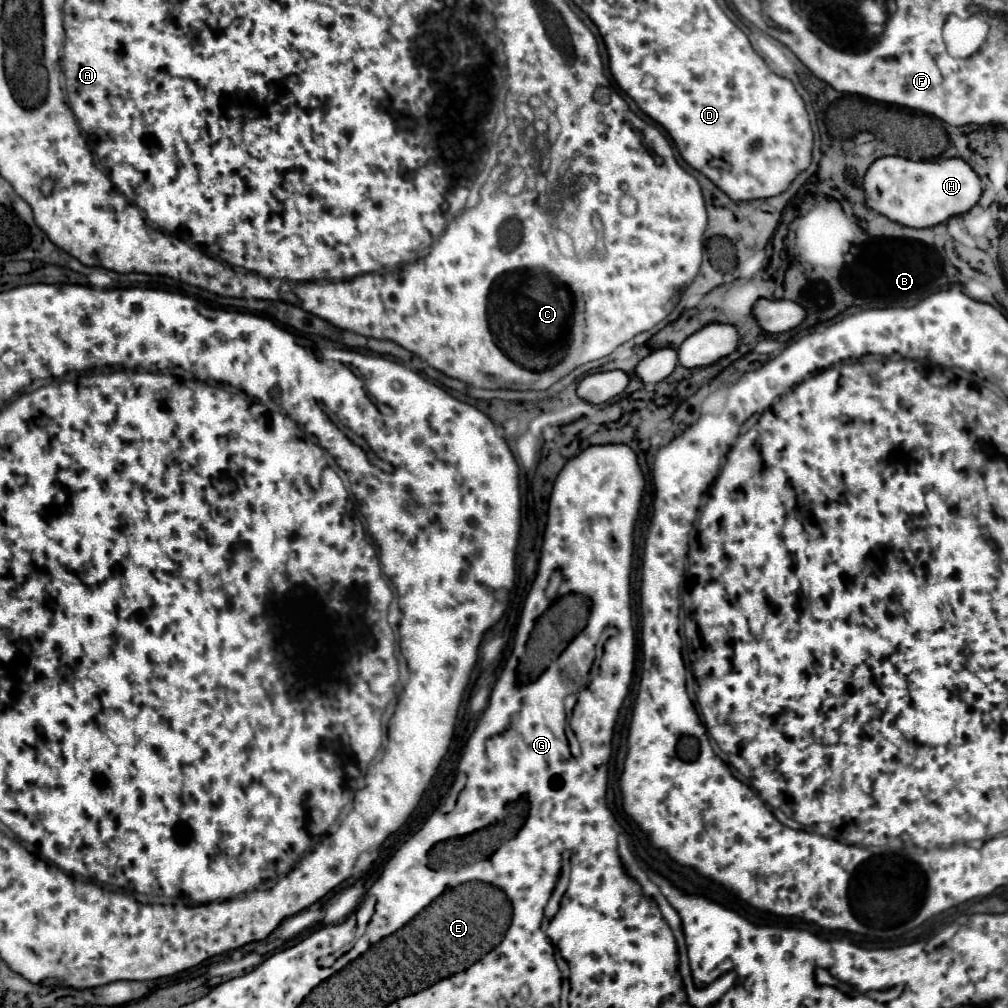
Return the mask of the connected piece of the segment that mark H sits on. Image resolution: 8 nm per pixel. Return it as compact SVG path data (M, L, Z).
M882 156L864 174L866 206L910 228L936 226L952 216L964 214L978 202L980 194L982 194L980 178L960 158L914 162L910 158L900 156Z

